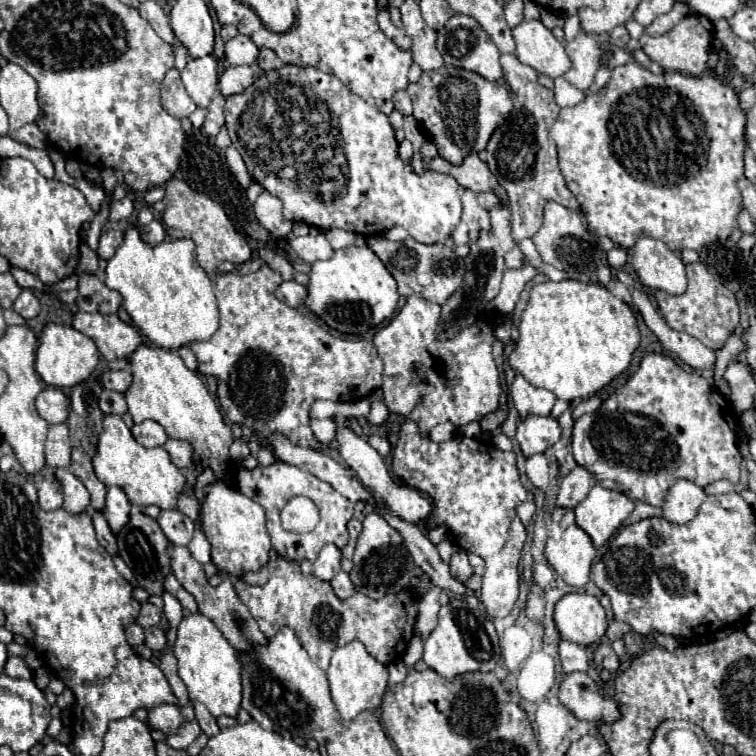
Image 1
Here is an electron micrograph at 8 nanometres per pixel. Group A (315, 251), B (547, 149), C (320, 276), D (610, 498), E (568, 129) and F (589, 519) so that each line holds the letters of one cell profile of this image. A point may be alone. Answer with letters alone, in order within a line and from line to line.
A
B
C
D F
E

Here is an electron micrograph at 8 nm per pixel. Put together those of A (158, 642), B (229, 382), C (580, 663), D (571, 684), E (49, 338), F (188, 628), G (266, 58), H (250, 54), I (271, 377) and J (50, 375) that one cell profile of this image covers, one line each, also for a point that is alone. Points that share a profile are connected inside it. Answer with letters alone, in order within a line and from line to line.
A
B I
C
D
E J
F
G
H

